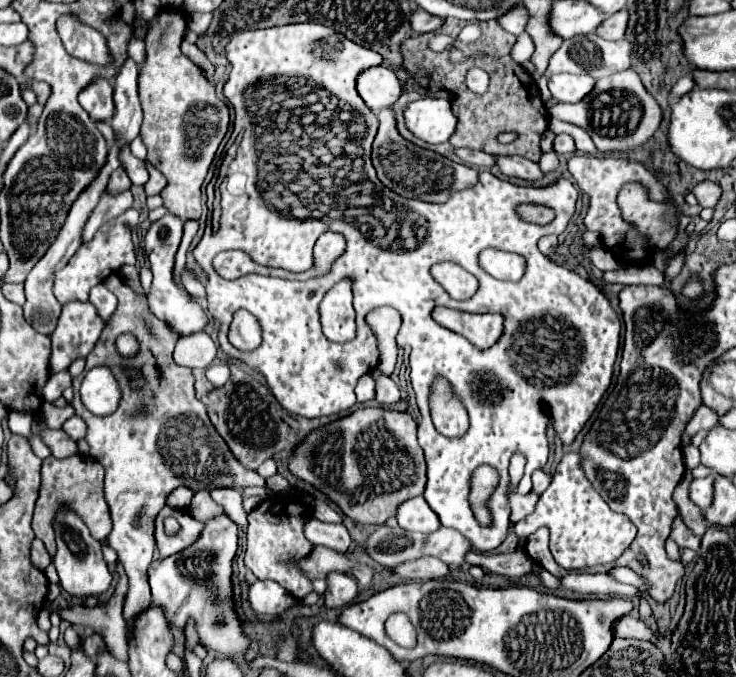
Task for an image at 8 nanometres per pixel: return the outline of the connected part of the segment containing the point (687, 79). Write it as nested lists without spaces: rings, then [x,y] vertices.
[[[684,75],[684,77],[678,79],[678,83],[672,87],[672,95],[674,95],[674,97],[682,97],[682,95],[686,95],[688,91],[692,91],[694,87],[696,87],[694,77],[692,77],[692,75]]]

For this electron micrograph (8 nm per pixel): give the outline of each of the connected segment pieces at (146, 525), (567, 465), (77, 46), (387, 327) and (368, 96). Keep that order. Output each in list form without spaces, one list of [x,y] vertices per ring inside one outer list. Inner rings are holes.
[[[110,275],[104,283],[118,297],[118,307],[106,323],[98,345],[86,357],[84,373],[74,379],[72,405],[76,415],[88,423],[86,443],[90,445],[90,457],[100,461],[106,469],[104,493],[114,523],[106,543],[118,553],[118,561],[130,579],[130,589],[124,601],[124,619],[130,621],[138,609],[146,609],[152,601],[146,569],[156,549],[154,519],[166,505],[166,497],[180,485],[190,487],[192,491],[204,487],[242,489],[262,485],[262,479],[256,471],[246,469],[218,435],[216,427],[208,419],[204,403],[196,399],[192,369],[174,365],[172,351],[180,337],[178,331],[154,317],[148,307],[148,299],[140,297],[118,275]],[[126,331],[140,337],[140,355],[134,359],[120,357],[114,345],[116,337]],[[96,365],[110,367],[122,387],[118,411],[106,417],[92,415],[80,399],[79,390],[84,375]],[[128,371],[138,371],[144,379],[144,387],[130,387]]]
[[[570,453],[562,457],[552,477],[552,483],[540,495],[536,509],[522,521],[514,523],[514,531],[522,543],[538,527],[550,529],[550,551],[556,563],[566,569],[584,569],[584,567],[616,561],[630,547],[638,531],[626,515],[614,513],[606,505],[606,501],[602,501],[602,497],[594,491],[592,483],[586,479],[582,471],[580,455],[570,455]]]
[[[62,15],[57,21],[57,31],[60,33],[60,39],[66,51],[72,57],[78,57],[82,61],[88,61],[100,67],[112,65],[106,39],[100,37],[96,29],[79,22],[76,16]]]
[[[376,307],[366,315],[368,327],[372,329],[376,341],[378,341],[378,349],[380,349],[380,365],[378,371],[382,375],[392,375],[394,365],[396,365],[396,335],[398,329],[402,325],[400,313],[392,307]]]
[[[380,65],[366,69],[366,73],[358,77],[358,93],[374,113],[380,113],[398,101],[402,95],[402,85],[390,67]]]

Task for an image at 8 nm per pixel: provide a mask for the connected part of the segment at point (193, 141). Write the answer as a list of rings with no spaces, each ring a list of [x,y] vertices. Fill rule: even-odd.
[[[166,7],[158,13],[158,17],[154,17],[154,21],[146,21],[146,25],[150,25],[150,37],[146,37],[146,61],[138,77],[138,91],[140,91],[142,111],[144,111],[144,123],[140,133],[148,149],[148,159],[168,179],[168,185],[160,191],[160,197],[164,199],[164,207],[168,209],[168,213],[180,219],[198,219],[202,213],[200,187],[206,179],[210,163],[214,161],[214,155],[224,135],[228,133],[230,111],[226,101],[216,95],[216,87],[206,77],[206,73],[180,51],[180,43],[186,28],[184,15],[178,9]]]

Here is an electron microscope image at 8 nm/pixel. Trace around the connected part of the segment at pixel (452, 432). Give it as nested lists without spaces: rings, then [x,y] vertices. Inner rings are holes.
[[[438,377],[432,385],[432,397],[430,397],[432,407],[432,419],[436,429],[444,437],[462,437],[468,431],[468,413],[464,405],[452,395],[452,389],[446,379]]]

